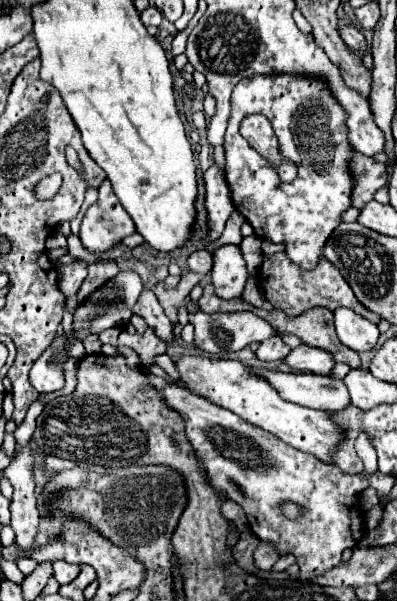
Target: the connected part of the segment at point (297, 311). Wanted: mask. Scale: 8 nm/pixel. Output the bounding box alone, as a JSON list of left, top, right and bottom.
[260,252,380,324]

